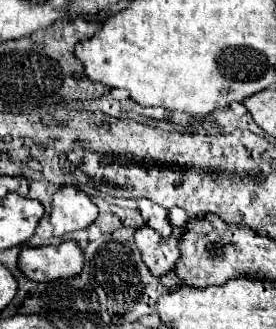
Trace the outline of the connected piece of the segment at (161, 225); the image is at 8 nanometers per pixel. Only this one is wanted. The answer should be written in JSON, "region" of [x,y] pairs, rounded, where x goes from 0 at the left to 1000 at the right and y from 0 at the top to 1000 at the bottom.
{"region":[[[493,605],[493,617],[500,617],[500,641],[514,647],[522,678],[536,690],[551,690],[565,708],[580,708],[587,720],[616,720],[623,696],[616,696],[616,672],[609,672],[609,641],[536,605]]]}

